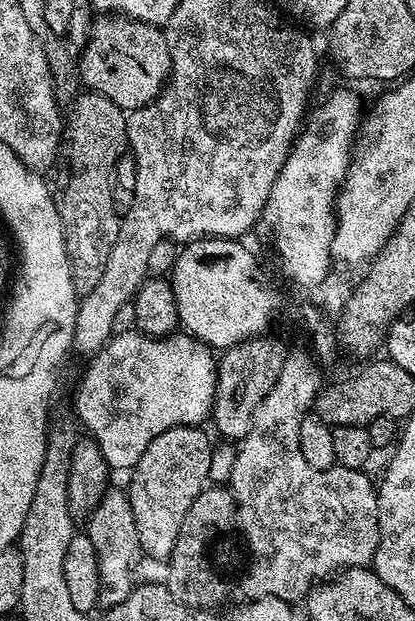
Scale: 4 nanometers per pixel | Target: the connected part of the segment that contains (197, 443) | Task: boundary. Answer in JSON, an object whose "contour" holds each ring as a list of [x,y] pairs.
{"contour":[[[201,425],[197,426],[173,426],[168,428],[140,456],[140,460],[129,471],[130,486],[128,493],[132,510],[136,516],[136,530],[140,536],[142,554],[151,554],[154,558],[169,559],[172,548],[176,548],[176,536],[180,536],[180,524],[184,524],[184,516],[188,508],[192,508],[192,500],[207,485],[206,477],[210,474],[210,465],[214,462],[214,450],[210,447],[210,438],[202,431]]]}

